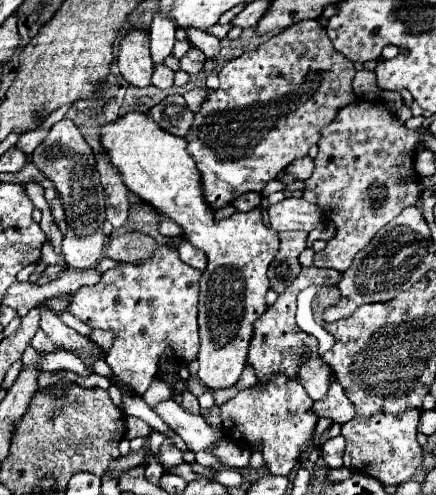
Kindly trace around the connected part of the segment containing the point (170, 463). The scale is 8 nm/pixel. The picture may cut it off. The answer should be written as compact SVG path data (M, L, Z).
M166 438L162 442L162 448L160 448L160 460L164 464L164 468L174 468L174 466L180 466L184 462L182 458L182 452L174 446L174 442L170 438Z

